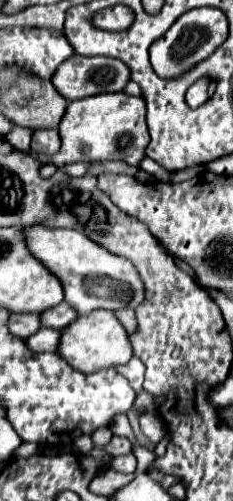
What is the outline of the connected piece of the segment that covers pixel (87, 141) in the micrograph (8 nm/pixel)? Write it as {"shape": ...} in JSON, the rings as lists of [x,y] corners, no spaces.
{"shape":[[[103,93],[79,99],[69,103],[67,113],[59,123],[63,145],[57,155],[44,155],[31,150],[24,153],[35,157],[42,165],[52,164],[55,167],[77,161],[125,161],[127,165],[137,167],[145,157],[145,147],[149,143],[145,113],[145,99],[131,97],[127,93]]]}

